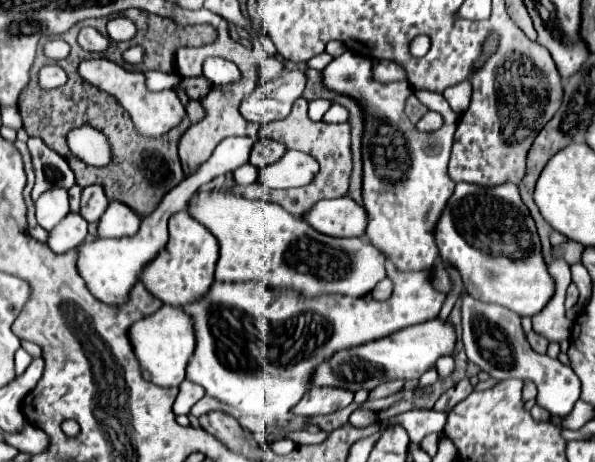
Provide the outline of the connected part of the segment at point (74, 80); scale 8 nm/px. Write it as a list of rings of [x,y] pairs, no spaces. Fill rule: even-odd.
[[[86,19],[86,21],[80,21],[76,23],[70,31],[62,33],[60,37],[64,41],[70,43],[72,51],[66,59],[62,61],[56,61],[60,67],[64,67],[64,71],[68,73],[68,81],[58,87],[58,89],[48,89],[48,91],[42,91],[38,87],[38,69],[42,67],[42,63],[48,63],[48,59],[44,57],[42,53],[42,45],[38,45],[38,51],[36,51],[36,59],[34,59],[34,65],[30,69],[30,81],[28,85],[22,89],[20,93],[20,99],[18,99],[18,109],[20,109],[20,115],[22,115],[22,125],[24,125],[24,131],[30,135],[30,137],[40,137],[50,149],[54,149],[58,155],[62,155],[70,169],[74,171],[76,175],[76,183],[80,187],[86,187],[86,185],[102,185],[104,191],[106,191],[106,197],[108,201],[122,201],[126,203],[128,207],[132,207],[136,213],[140,213],[142,217],[148,217],[158,205],[160,201],[164,199],[164,195],[176,187],[182,179],[184,179],[184,171],[182,171],[182,165],[180,165],[180,159],[178,159],[178,139],[182,137],[182,133],[194,125],[194,121],[202,119],[204,113],[202,113],[202,105],[198,101],[188,101],[186,105],[186,117],[172,129],[168,131],[164,137],[142,137],[136,129],[134,129],[134,123],[130,119],[130,115],[124,111],[124,107],[108,93],[100,91],[98,87],[92,87],[88,85],[80,75],[78,75],[78,65],[80,61],[84,59],[92,59],[92,57],[106,57],[106,59],[112,59],[128,69],[132,69],[134,65],[128,65],[124,59],[122,59],[122,53],[124,53],[124,43],[114,43],[110,41],[110,47],[108,51],[104,53],[90,53],[90,51],[84,51],[76,37],[78,37],[78,31],[84,27],[84,25],[92,25],[96,27],[100,33],[106,33],[106,27],[104,27],[104,19]],[[74,125],[94,125],[96,129],[102,129],[106,133],[106,137],[110,137],[110,145],[112,145],[112,153],[114,153],[114,161],[106,167],[106,169],[90,169],[88,165],[82,165],[82,161],[78,161],[76,157],[70,157],[70,149],[66,149],[66,133],[70,129],[74,129]]]

